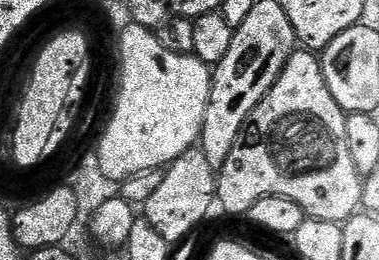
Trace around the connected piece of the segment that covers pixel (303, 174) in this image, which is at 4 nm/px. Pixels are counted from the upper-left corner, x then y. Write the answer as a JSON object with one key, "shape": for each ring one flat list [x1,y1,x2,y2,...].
{"shape":[[296,49,289,56,281,76,277,76,273,88,269,88,261,104,253,108,239,139,233,144,233,152,229,152,225,164,217,172,215,196,218,209,227,214,247,216,257,200,281,196,285,200,293,200,306,217,340,224,346,222,357,213,363,201,363,178,353,164,353,156,349,156,349,140,345,140,346,123,347,114,337,100,333,100,329,84,325,84,322,61,312,51]]}

